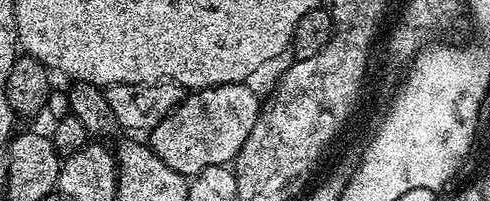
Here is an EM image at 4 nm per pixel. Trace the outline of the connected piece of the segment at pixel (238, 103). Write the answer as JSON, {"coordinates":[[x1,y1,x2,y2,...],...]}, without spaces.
{"coordinates":[[249,83,225,84,215,88,200,88,183,95,182,100,175,106,158,125,148,133,148,145,158,155,160,162,172,166,184,177,200,174,208,166,229,165,238,151,248,142,248,134,252,134,252,126,256,126,256,118,260,111,260,96,250,89]]}

